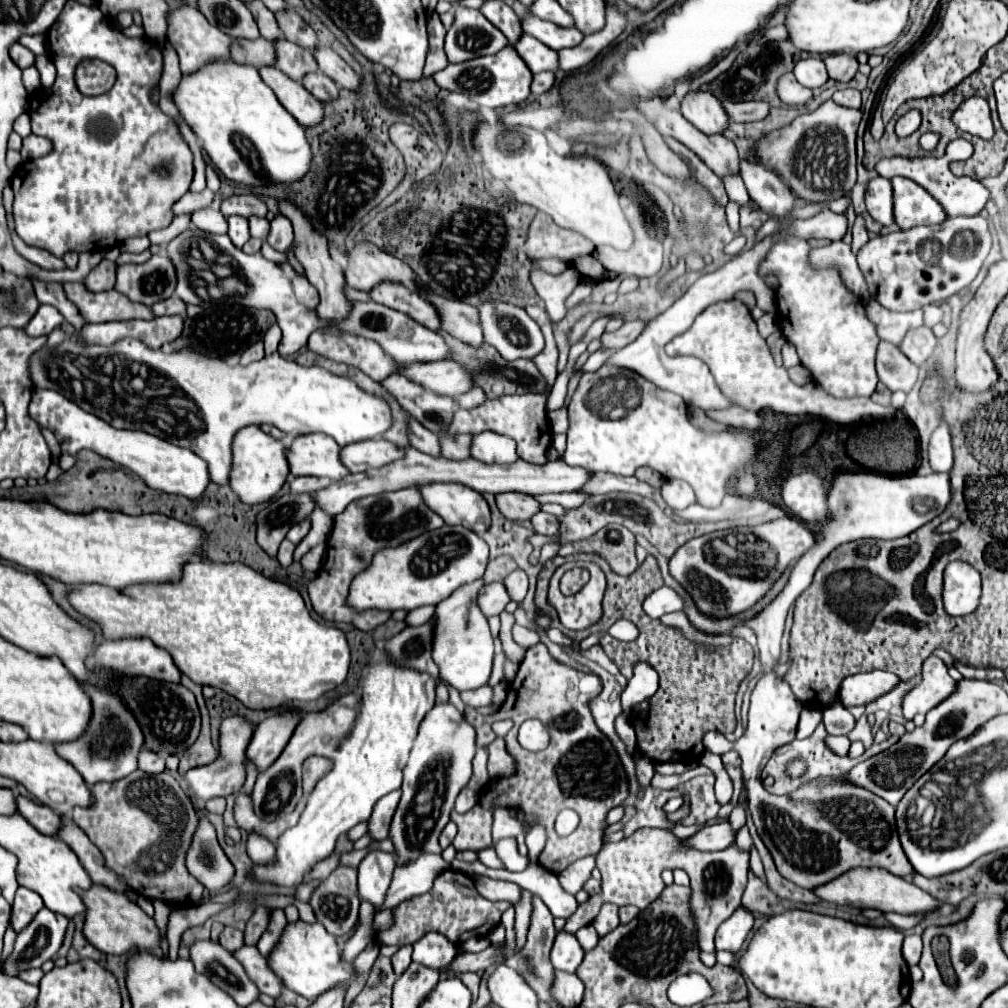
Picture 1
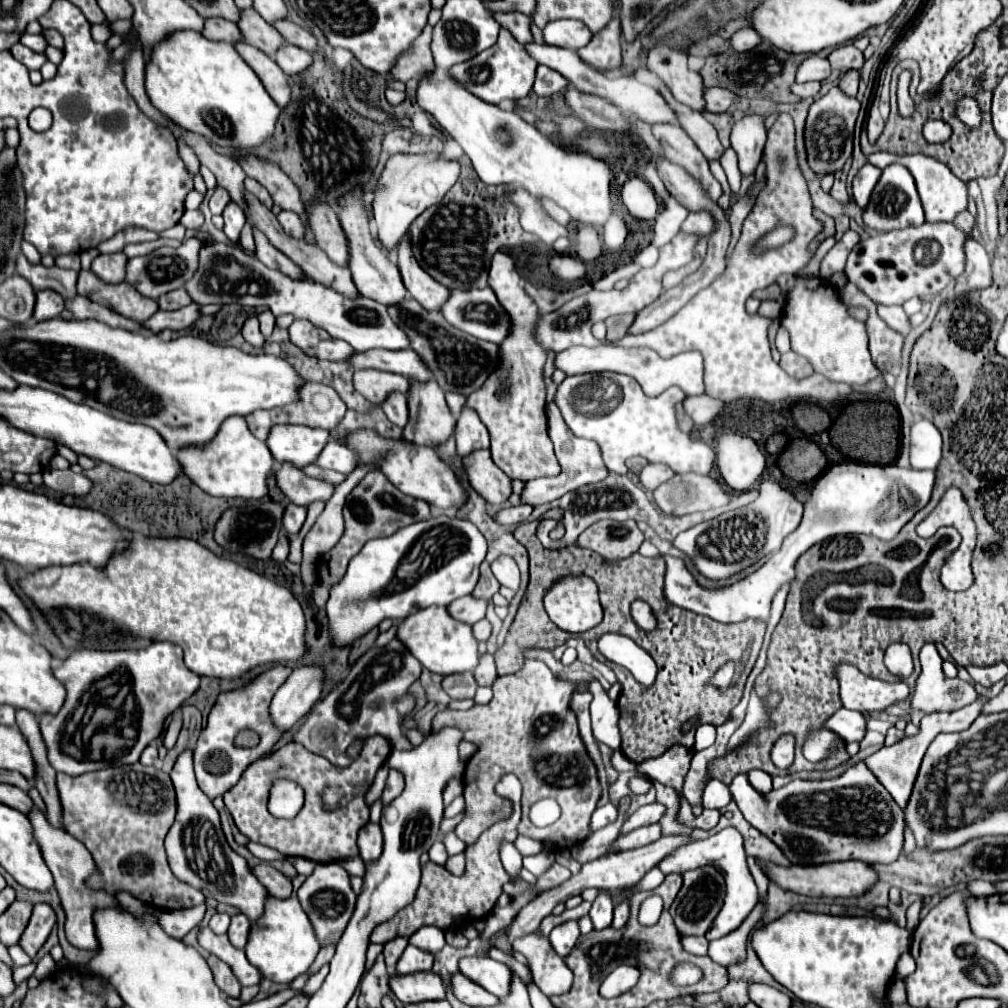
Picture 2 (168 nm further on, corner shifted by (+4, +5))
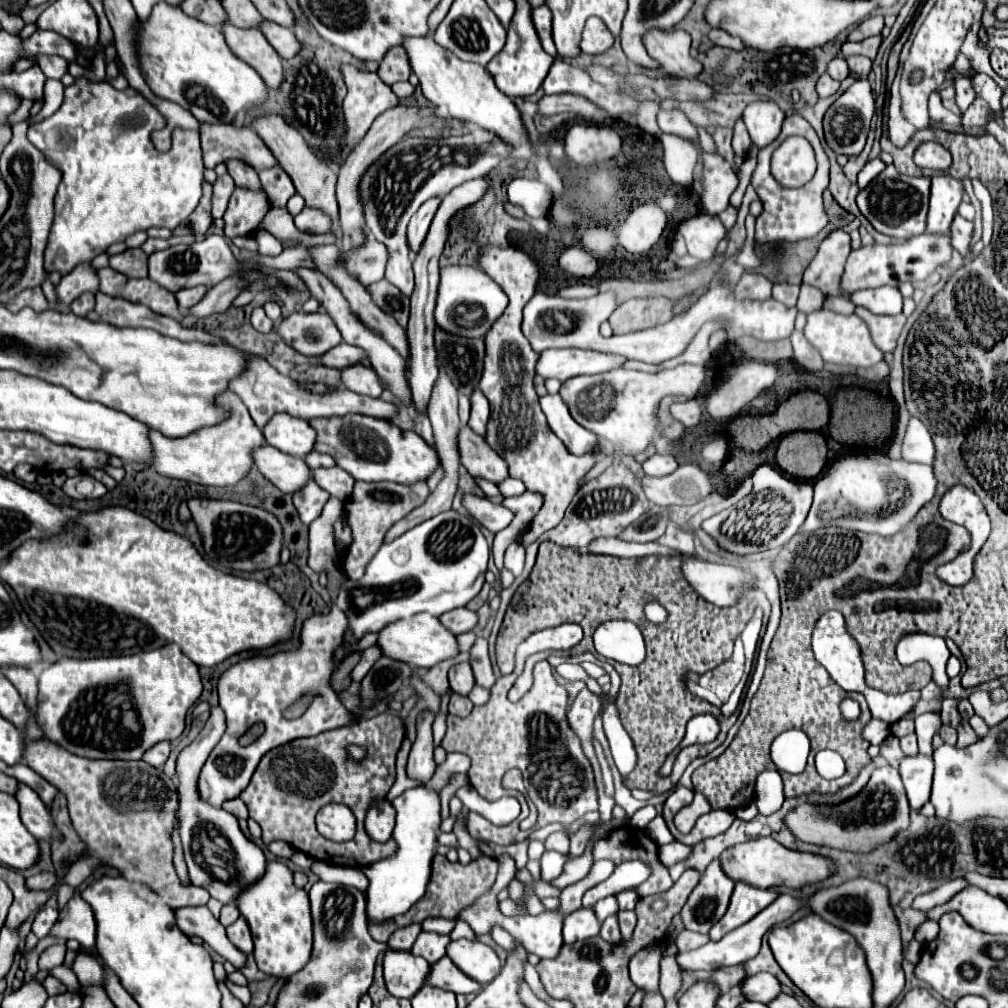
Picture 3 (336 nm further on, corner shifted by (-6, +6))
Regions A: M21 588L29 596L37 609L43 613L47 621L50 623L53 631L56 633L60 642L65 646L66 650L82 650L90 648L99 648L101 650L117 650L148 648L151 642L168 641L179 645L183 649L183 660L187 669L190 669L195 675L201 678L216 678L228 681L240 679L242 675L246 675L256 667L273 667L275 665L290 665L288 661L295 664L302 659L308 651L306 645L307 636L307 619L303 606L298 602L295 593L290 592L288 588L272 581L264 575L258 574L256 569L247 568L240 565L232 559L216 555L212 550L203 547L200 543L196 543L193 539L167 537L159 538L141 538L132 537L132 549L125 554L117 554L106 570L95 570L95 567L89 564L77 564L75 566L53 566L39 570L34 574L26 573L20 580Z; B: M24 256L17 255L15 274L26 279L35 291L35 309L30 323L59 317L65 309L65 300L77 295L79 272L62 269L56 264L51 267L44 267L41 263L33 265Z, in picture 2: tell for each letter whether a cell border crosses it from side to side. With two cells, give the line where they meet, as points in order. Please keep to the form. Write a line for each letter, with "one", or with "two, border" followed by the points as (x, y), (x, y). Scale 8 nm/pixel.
A: one
B: two, border (35, 292), (41, 289), (51, 289), (58, 292), (65, 299)

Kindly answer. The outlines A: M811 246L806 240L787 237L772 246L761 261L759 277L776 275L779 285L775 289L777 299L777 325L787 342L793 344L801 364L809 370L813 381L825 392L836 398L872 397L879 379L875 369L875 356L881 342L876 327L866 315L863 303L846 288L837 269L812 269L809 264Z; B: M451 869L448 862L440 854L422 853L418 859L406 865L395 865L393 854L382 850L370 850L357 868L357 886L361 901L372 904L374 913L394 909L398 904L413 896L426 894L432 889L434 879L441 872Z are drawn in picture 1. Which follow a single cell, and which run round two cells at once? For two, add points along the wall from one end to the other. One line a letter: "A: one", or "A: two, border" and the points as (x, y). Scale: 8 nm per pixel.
A: one
B: two, border (396, 866), (392, 872), (391, 882), (385, 892), (384, 901), (375, 907)

